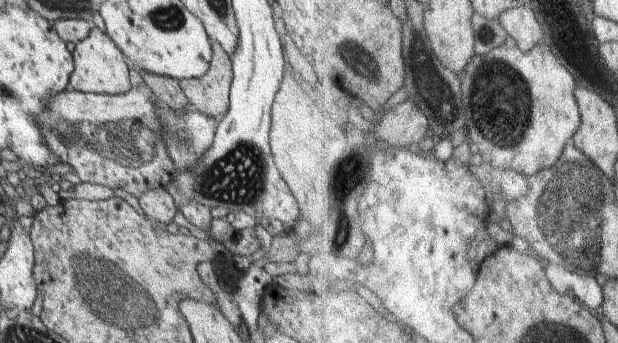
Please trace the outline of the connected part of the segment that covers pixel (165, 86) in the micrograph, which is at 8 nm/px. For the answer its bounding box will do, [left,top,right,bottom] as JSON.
[138,68,190,113]

